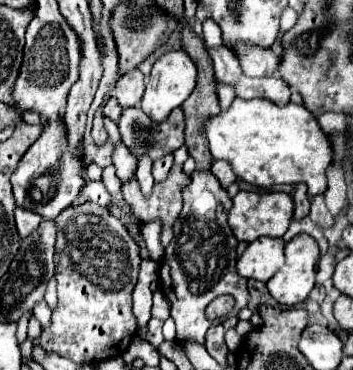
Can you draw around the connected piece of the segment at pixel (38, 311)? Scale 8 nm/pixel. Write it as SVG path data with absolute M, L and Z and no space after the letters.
M41 300L41 302L37 302L37 306L33 308L33 316L41 322L41 326L47 326L47 322L51 322L51 308L47 306L47 302L45 300Z

